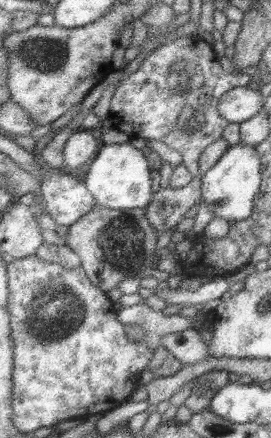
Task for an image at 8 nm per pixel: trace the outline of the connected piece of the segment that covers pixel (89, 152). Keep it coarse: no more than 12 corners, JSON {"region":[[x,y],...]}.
{"region":[[78,129],[65,146],[66,166],[83,166],[99,152],[99,130]]}

